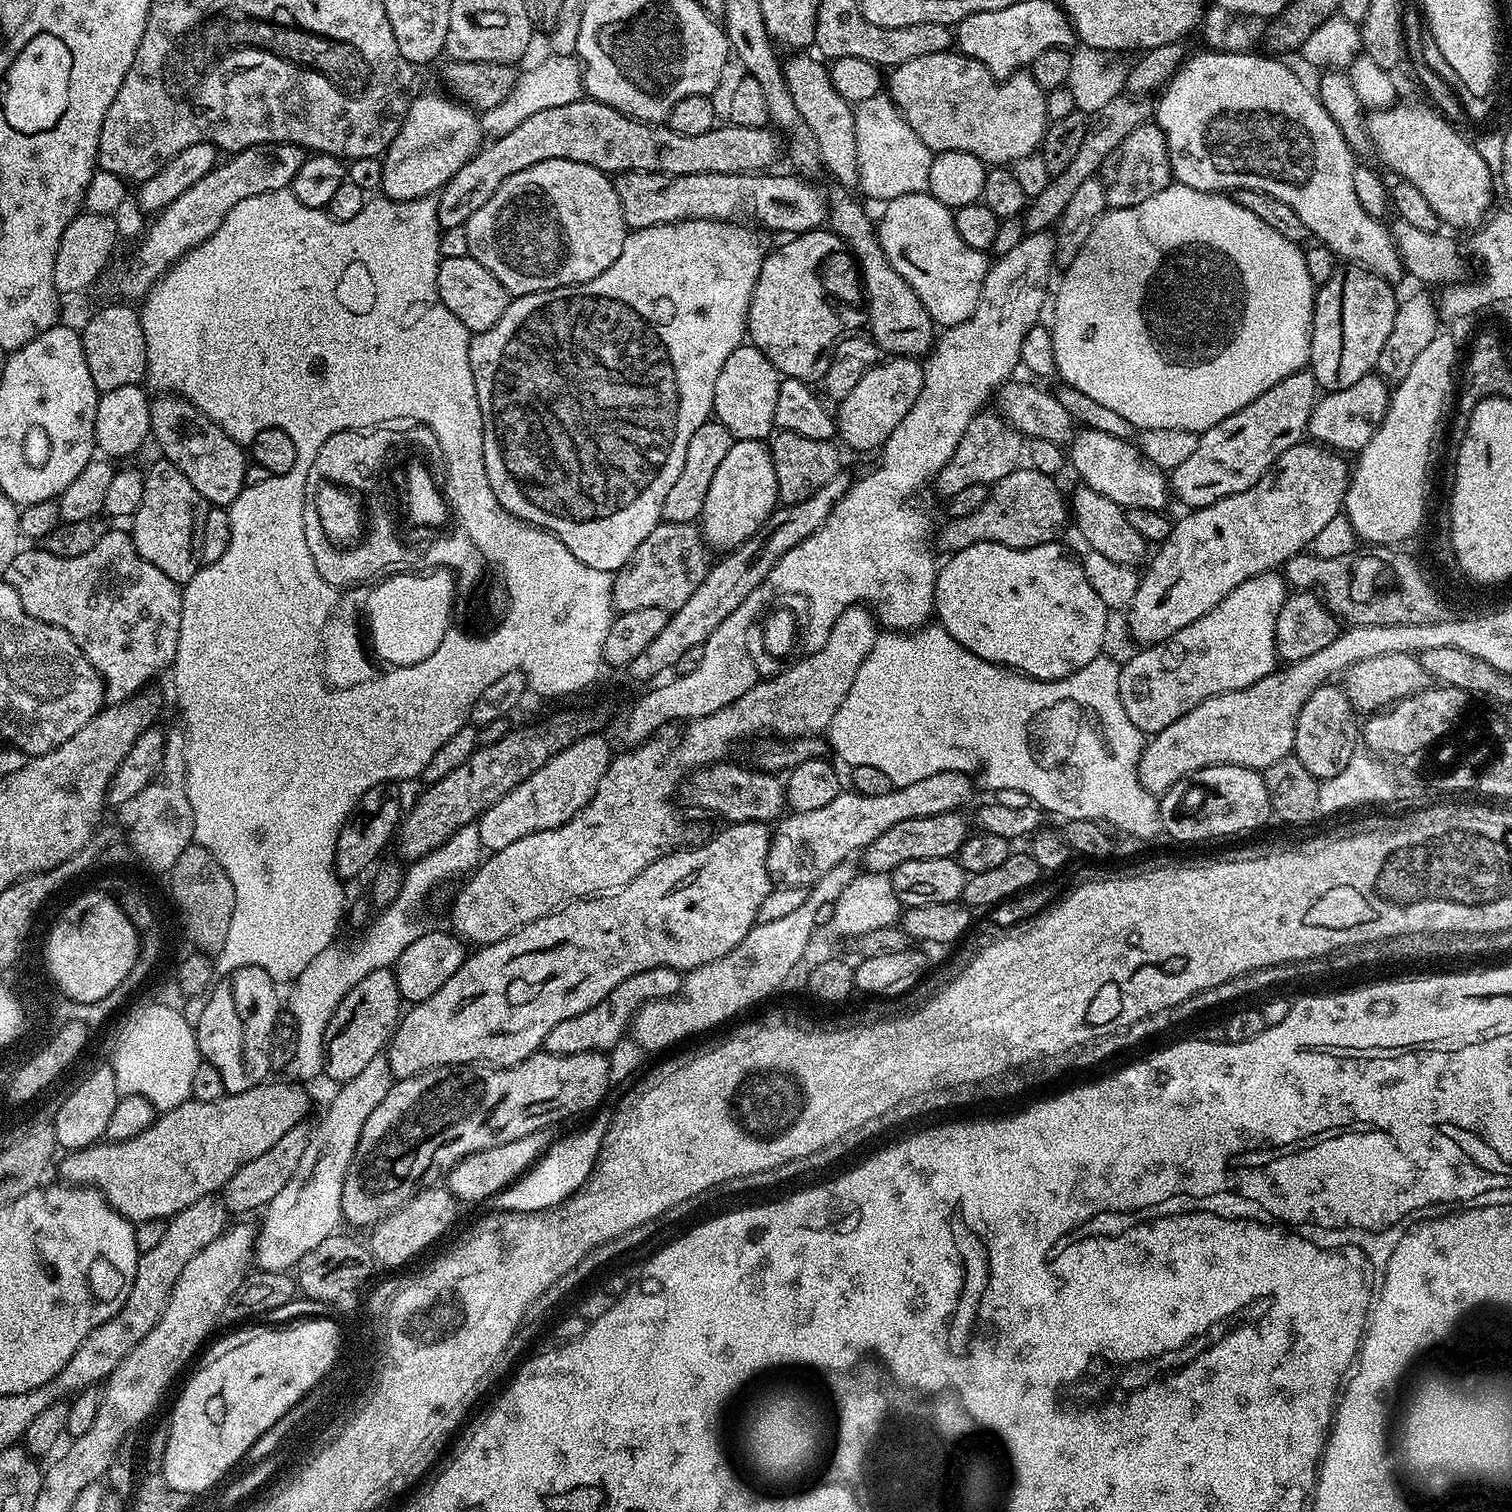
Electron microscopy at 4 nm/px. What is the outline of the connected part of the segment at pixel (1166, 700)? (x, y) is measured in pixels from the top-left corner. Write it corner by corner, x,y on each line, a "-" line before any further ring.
1279,571
1263,572
1230,590
1230,594
1226,594
1226,598
1222,598
1222,602
1218,602
1214,610
1190,622
1190,626
1182,626
1178,634
1166,638
1160,644
1141,647
1137,656
1123,661
1120,669
1120,697
1122,706
1126,706
1130,722
1134,722
1134,726
1138,726
1138,730
1145,734
1161,732
1166,730
1166,726
1178,722
1178,718
1190,714
1194,706
1206,702
1211,696
1249,688
1271,672
1277,671
1278,610
1282,610
1289,595
1286,581

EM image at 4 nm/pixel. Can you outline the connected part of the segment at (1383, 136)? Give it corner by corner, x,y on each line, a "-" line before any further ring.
1397,102
1390,108
1375,109
1367,119
1368,136
1373,151
1380,155
1380,160
1402,180
1409,180
1418,190
1422,190
1426,202
1434,206
1438,218
1448,227
1475,229
1484,223
1492,204
1492,177
1489,168
1475,143
1469,141
1440,114
1435,107
1423,108
1420,102

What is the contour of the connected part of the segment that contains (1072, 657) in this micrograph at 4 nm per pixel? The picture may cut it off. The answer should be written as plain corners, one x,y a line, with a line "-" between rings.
987,540
974,546
966,546
966,550
961,552
951,553
945,559
948,561
945,564
943,561
939,565
936,573
934,616
940,627
945,628
962,647
970,650
970,654
978,654
978,658
982,658
986,662
1001,664
1003,668
1013,669
1021,672
1023,676
1029,676
1035,680
1061,680
1078,670
1082,670
1082,666
1094,662
1094,658
1105,651
1104,639
1108,636
1110,609
1104,605
1102,598
1098,598
1094,586
1090,586
1090,582
1084,573
1083,563
1077,557
1075,560
1074,557
1067,556
1058,545
1059,543
1053,542
1051,544
1039,544
1033,548
1011,548

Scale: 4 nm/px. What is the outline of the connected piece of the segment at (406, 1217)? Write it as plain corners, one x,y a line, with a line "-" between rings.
428,1186
417,1191
411,1200
407,1200
397,1212
391,1212
386,1218
373,1224
370,1229
372,1237
366,1240
377,1265
385,1264
392,1270
400,1270
407,1260
412,1260
423,1248
428,1248
456,1220
458,1201
447,1187

